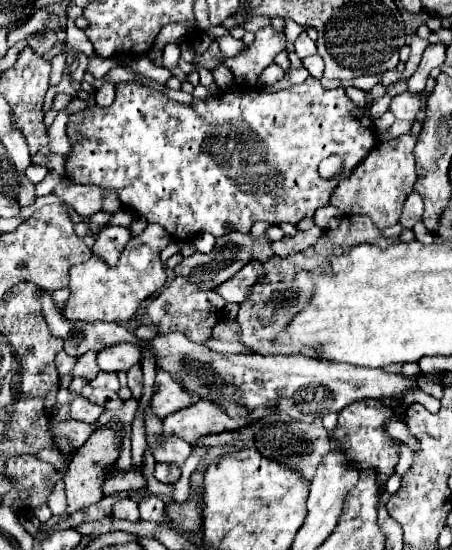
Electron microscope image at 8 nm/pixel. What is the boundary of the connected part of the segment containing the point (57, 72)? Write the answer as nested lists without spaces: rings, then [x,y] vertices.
[[[58,53],[58,55],[52,59],[52,75],[50,75],[50,85],[58,85],[58,83],[62,81],[64,67],[66,67],[66,55],[64,55],[64,53]]]

